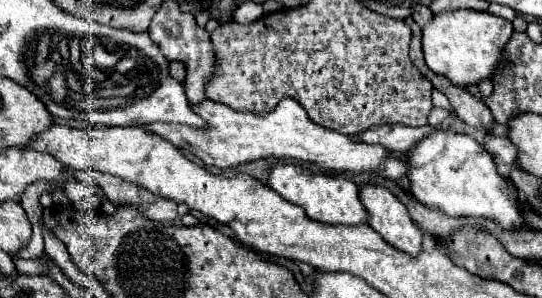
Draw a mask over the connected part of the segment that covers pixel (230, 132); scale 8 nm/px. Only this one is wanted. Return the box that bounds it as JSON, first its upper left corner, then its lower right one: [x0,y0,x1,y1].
[141,98,407,180]

